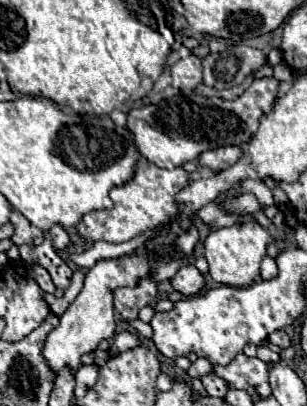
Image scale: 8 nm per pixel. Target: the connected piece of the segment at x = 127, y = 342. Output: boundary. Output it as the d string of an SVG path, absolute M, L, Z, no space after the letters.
M122 332L122 334L118 334L116 338L114 338L114 344L112 344L112 348L108 350L110 352L110 356L116 356L118 352L126 352L126 350L130 350L130 348L134 348L134 346L140 346L142 344L142 340L136 336L136 334L132 334L132 332Z

